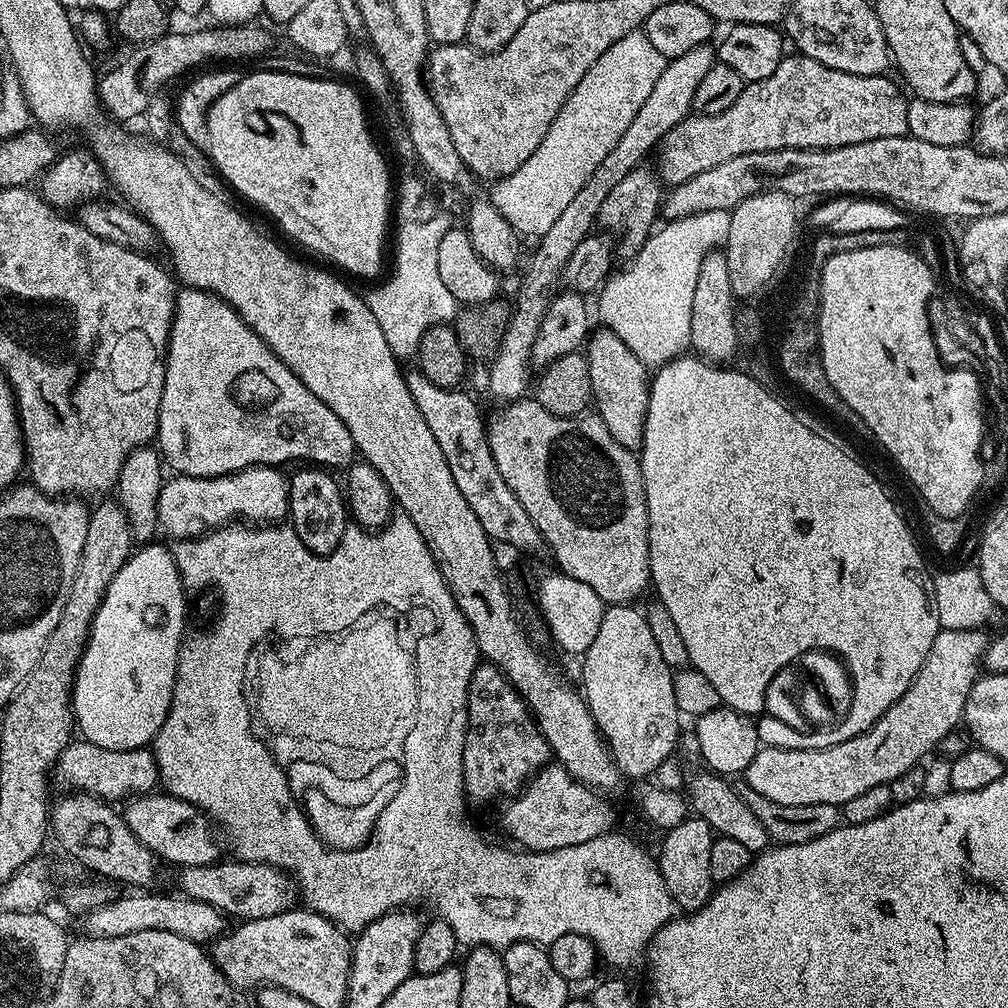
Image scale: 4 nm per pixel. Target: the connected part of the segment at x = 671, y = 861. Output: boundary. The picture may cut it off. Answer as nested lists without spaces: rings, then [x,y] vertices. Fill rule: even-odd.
[[[686,818],[678,826],[667,829],[663,836],[658,863],[666,890],[670,890],[670,898],[674,898],[681,913],[697,912],[706,906],[714,891],[714,881],[710,874],[710,846],[714,839],[712,827],[705,820]]]

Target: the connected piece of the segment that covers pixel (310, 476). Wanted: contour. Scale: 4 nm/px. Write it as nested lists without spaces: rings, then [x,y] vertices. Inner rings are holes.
[[[304,466],[301,472],[291,474],[288,483],[288,513],[290,517],[290,526],[298,534],[298,538],[302,542],[302,546],[306,546],[306,550],[310,550],[319,556],[329,556],[338,546],[338,542],[342,542],[342,534],[350,527],[350,512],[346,507],[346,496],[336,485],[336,480],[331,471],[325,470],[320,466]]]

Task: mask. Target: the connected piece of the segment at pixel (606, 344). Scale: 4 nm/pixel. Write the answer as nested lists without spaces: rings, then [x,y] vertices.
[[[607,330],[593,331],[586,341],[586,355],[590,366],[590,386],[595,415],[606,422],[614,442],[618,446],[636,450],[644,443],[644,427],[648,413],[648,390],[650,369],[618,338],[618,334]]]

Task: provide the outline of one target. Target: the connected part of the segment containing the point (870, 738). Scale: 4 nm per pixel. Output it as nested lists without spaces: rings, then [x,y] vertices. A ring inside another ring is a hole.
[[[940,628],[906,694],[874,726],[829,748],[790,750],[761,746],[754,754],[754,762],[742,773],[743,783],[762,794],[762,798],[770,798],[770,802],[782,802],[782,806],[815,806],[817,802],[843,806],[873,786],[891,785],[894,778],[917,767],[931,748],[961,727],[968,695],[981,675],[982,657],[988,651],[990,636],[986,633],[978,628]]]

